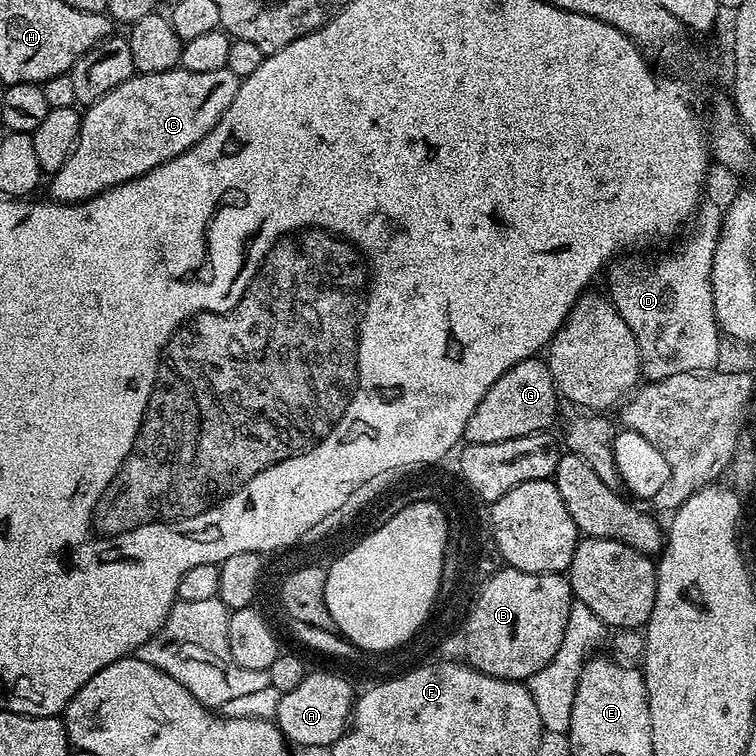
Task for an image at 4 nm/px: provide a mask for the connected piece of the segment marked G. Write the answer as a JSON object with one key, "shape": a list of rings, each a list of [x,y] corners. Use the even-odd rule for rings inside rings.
{"shape":[[[540,358],[518,362],[486,390],[482,402],[478,402],[478,410],[474,410],[470,422],[466,422],[464,440],[470,444],[506,442],[510,438],[551,429],[552,419],[556,416],[556,400],[556,383],[547,363]]]}

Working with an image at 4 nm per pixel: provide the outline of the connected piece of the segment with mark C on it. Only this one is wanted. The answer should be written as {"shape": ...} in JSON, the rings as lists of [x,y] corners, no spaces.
{"shape":[[[177,66],[158,74],[142,72],[122,82],[122,86],[114,86],[110,94],[83,109],[74,150],[63,166],[51,173],[51,199],[78,204],[190,150],[226,114],[226,106],[238,94],[240,81],[241,77],[229,68],[194,74]]]}

